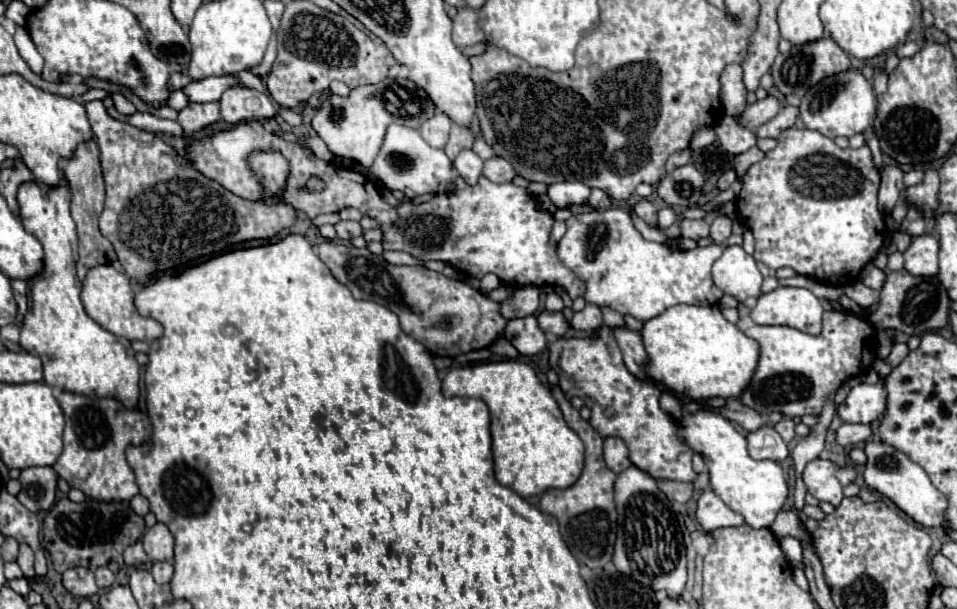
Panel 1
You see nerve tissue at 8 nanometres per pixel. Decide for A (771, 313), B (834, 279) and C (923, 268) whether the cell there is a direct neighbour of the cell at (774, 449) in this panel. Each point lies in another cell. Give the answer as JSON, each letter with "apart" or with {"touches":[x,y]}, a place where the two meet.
{"A":"apart","B":"apart","C":"apart"}

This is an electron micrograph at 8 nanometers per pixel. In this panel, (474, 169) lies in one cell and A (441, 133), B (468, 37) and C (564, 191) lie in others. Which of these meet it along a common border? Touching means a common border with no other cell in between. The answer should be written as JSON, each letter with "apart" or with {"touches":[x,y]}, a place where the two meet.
{"A":"apart","B":"apart","C":"apart"}

